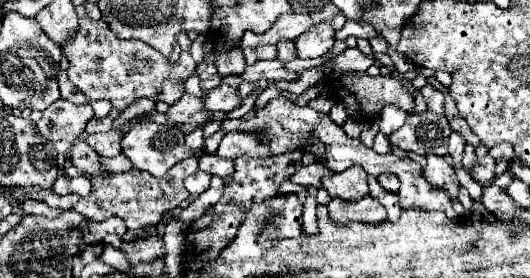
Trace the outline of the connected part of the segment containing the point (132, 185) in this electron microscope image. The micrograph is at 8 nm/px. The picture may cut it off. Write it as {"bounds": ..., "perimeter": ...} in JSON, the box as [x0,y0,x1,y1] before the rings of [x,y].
{"bounds":[74,157,198,233],"perimeter":[[[188,157],[182,163],[176,163],[164,177],[154,177],[146,171],[130,169],[120,175],[110,175],[106,179],[98,179],[92,193],[88,197],[82,197],[74,211],[82,213],[86,219],[92,221],[104,221],[108,217],[120,217],[124,219],[130,233],[136,233],[140,227],[154,227],[158,225],[162,213],[166,213],[172,207],[178,207],[190,193],[184,187],[184,177],[198,171],[198,157]]]}

